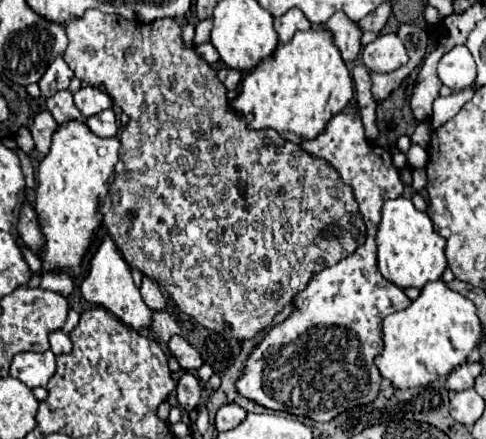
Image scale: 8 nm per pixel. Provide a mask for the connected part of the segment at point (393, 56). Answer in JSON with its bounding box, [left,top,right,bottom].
[362,32,408,72]

